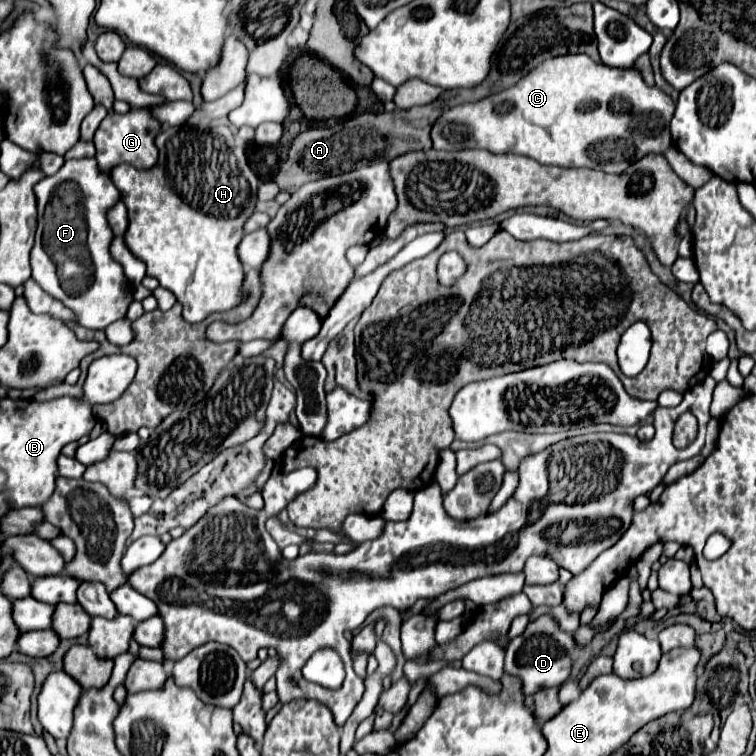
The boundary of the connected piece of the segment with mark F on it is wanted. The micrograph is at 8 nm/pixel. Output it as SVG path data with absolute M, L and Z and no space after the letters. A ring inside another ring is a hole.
M71 159L65 161L59 173L43 177L35 185L39 225L35 233L35 247L31 251L33 279L43 291L63 301L79 317L79 325L87 329L105 329L117 319L123 319L131 293L123 293L125 273L123 267L111 259L111 229L107 225L107 207L119 201L119 191L107 173L99 173L95 159ZM63 263L75 263L73 273L79 285L65 283Z

